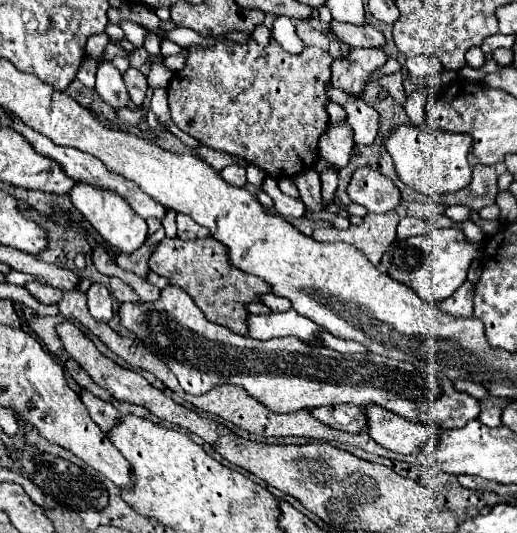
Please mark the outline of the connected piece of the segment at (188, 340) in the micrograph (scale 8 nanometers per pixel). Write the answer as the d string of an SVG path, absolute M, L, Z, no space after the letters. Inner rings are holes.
M166 287L162 297L148 303L146 309L122 309L120 303L118 317L120 323L148 347L148 351L168 363L182 389L192 395L206 393L220 383L230 383L244 387L254 399L276 413L338 403L352 403L358 407L376 403L408 421L438 425L440 429L464 427L480 413L480 403L468 393L456 391L446 375L420 371L404 361L372 353L344 355L296 337L258 341L232 333L230 329L208 321L194 299L180 287Z

